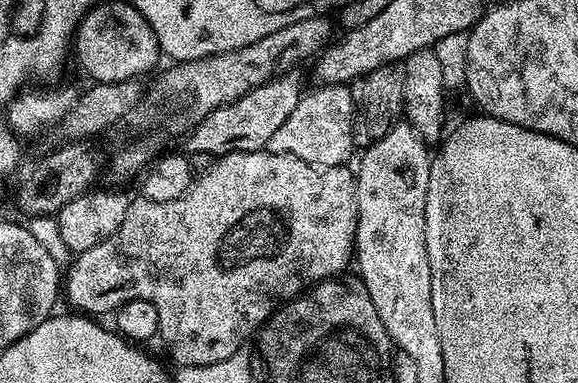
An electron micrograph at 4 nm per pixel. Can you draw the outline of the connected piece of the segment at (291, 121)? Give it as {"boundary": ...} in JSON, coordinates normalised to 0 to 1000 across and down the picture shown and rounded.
{"boundary":[[[604,222],[559,225],[550,235],[524,243],[505,282],[505,303],[478,334],[465,392],[474,402],[503,402],[542,433],[595,433],[607,418],[606,399],[616,392],[609,313],[612,311],[614,238]]]}

